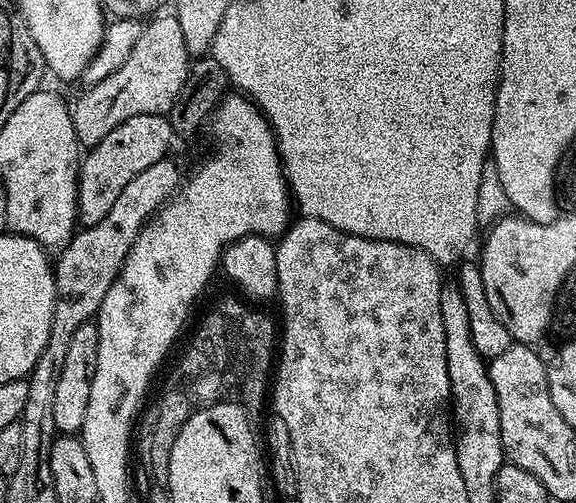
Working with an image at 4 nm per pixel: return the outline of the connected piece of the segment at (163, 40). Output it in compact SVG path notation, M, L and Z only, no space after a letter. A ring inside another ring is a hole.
M174 16L159 17L152 17L144 25L137 44L133 46L133 52L129 54L129 60L125 60L117 72L105 80L88 85L87 91L73 102L71 119L80 147L90 148L101 144L101 140L105 140L105 136L109 136L117 124L129 120L129 116L170 115L187 79L189 55L181 24L177 24Z

